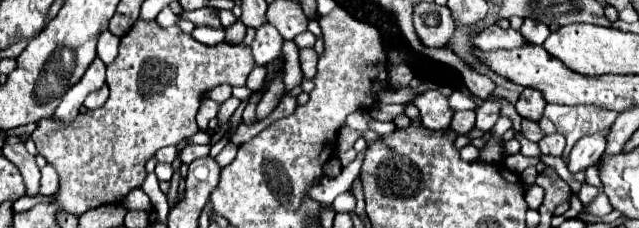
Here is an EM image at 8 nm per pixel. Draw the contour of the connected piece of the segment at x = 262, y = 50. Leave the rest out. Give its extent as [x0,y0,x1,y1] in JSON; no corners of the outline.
[252,25,282,65]

